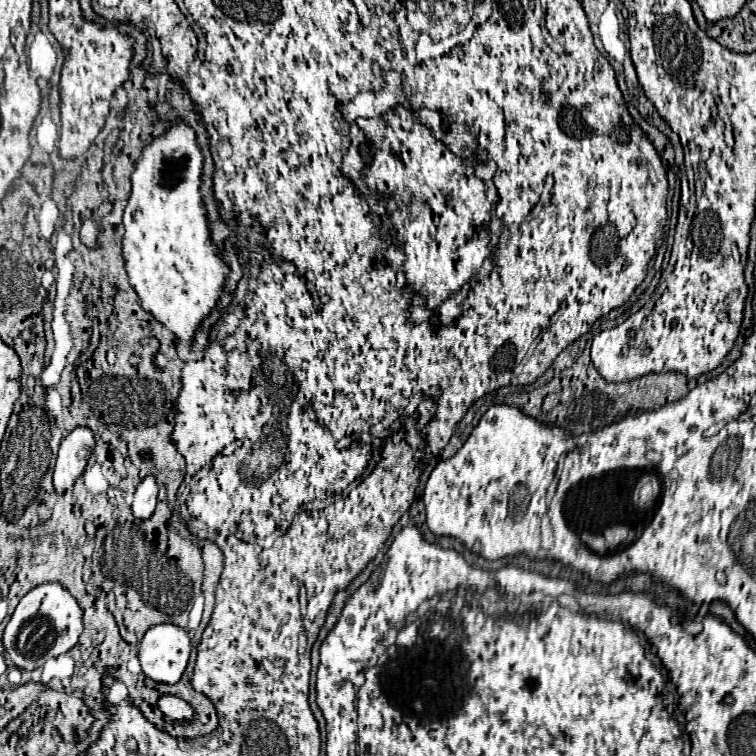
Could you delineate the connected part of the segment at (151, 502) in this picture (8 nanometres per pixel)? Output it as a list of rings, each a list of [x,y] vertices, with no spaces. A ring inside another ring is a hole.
[[[147,475],[135,489],[133,503],[131,503],[133,515],[137,519],[149,519],[155,511],[155,503],[157,503],[157,481],[155,477]]]

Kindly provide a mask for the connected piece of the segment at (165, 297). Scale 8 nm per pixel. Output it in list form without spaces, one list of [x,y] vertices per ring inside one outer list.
[[[181,117],[171,119],[167,131],[155,137],[149,145],[143,147],[137,157],[135,169],[131,173],[131,195],[127,207],[123,211],[123,259],[125,271],[131,287],[139,295],[139,303],[143,311],[155,317],[163,327],[175,333],[175,337],[191,345],[195,333],[201,329],[201,323],[215,311],[221,295],[225,279],[231,269],[225,265],[219,247],[211,239],[211,231],[207,231],[207,209],[201,193],[203,177],[203,155],[197,145],[195,129],[187,125]]]

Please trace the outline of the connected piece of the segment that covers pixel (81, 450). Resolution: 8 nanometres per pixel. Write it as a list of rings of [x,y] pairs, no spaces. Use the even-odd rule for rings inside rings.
[[[75,427],[71,433],[67,433],[61,441],[55,473],[53,473],[53,485],[57,493],[65,493],[73,487],[75,479],[85,471],[85,465],[89,461],[89,455],[95,447],[95,435],[87,427]]]

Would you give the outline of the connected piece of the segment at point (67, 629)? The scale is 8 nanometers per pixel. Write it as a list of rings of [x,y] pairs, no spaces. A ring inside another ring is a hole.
[[[43,583],[31,589],[17,605],[3,633],[3,645],[13,665],[21,669],[37,669],[49,659],[67,653],[77,645],[83,631],[83,609],[61,583]]]

